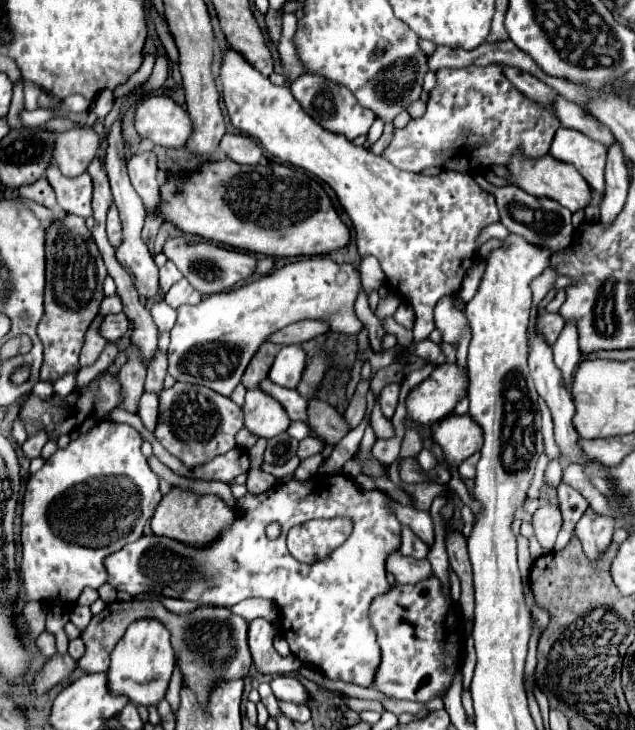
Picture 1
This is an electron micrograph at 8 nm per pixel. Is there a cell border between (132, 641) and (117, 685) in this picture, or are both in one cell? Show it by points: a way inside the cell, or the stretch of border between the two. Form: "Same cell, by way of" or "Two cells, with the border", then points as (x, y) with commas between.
Same cell, by way of (117, 682)

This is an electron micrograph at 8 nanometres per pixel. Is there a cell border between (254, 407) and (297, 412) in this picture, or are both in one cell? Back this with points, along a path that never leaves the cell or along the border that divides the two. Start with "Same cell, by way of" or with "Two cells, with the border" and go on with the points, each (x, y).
Two cells, with the border (259, 386), (264, 391), (269, 392), (270, 395), (273, 395), (274, 399), (277, 399), (282, 404), (282, 407), (288, 412), (291, 421)

